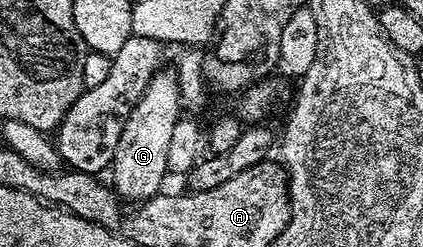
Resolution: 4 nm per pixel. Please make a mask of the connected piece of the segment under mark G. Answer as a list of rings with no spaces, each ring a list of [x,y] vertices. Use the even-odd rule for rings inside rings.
[[[162,69],[153,76],[153,80],[147,85],[143,97],[131,109],[127,121],[123,125],[123,133],[119,137],[119,145],[115,149],[113,166],[111,168],[111,186],[122,200],[129,205],[140,205],[146,199],[162,194],[165,183],[165,175],[170,174],[167,165],[167,148],[171,141],[171,136],[175,130],[178,119],[182,118],[183,104],[181,101],[181,85],[177,82],[176,74],[172,70]]]

